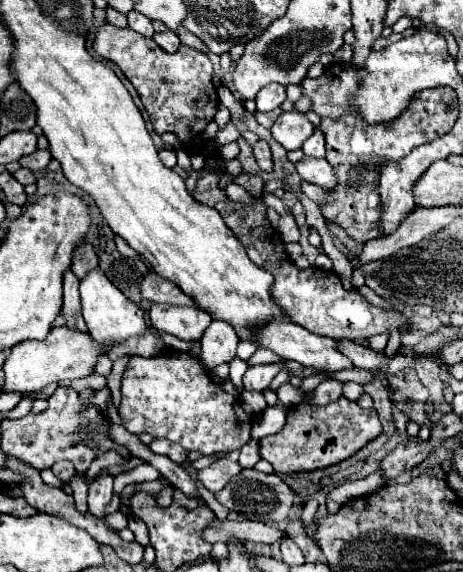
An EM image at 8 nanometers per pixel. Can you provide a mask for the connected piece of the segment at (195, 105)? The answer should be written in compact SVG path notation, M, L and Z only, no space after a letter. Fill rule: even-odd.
M105 25L97 31L93 49L99 57L113 61L123 71L123 75L133 83L157 135L171 131L179 137L179 141L189 153L201 153L205 159L219 157L217 151L211 151L213 143L205 143L199 139L207 123L215 117L219 103L215 85L211 81L211 59L203 51L181 45L177 53L169 55L161 51L161 47L153 39L135 35L135 31L131 29L117 29L111 25ZM195 137L197 141L193 141Z

